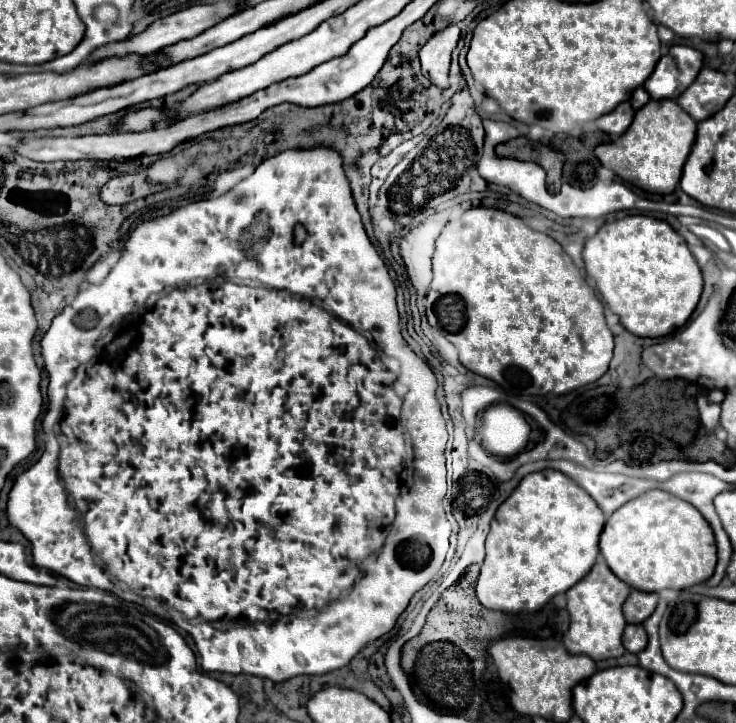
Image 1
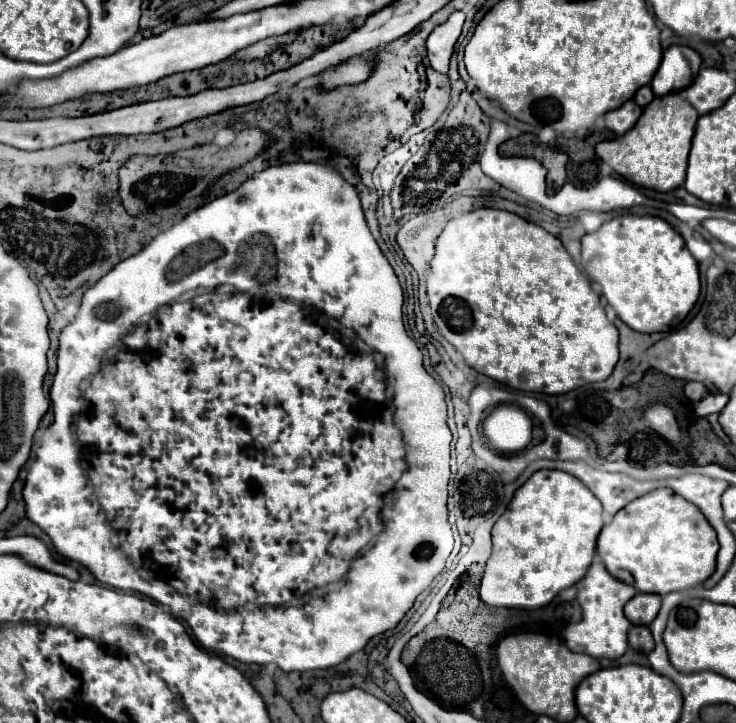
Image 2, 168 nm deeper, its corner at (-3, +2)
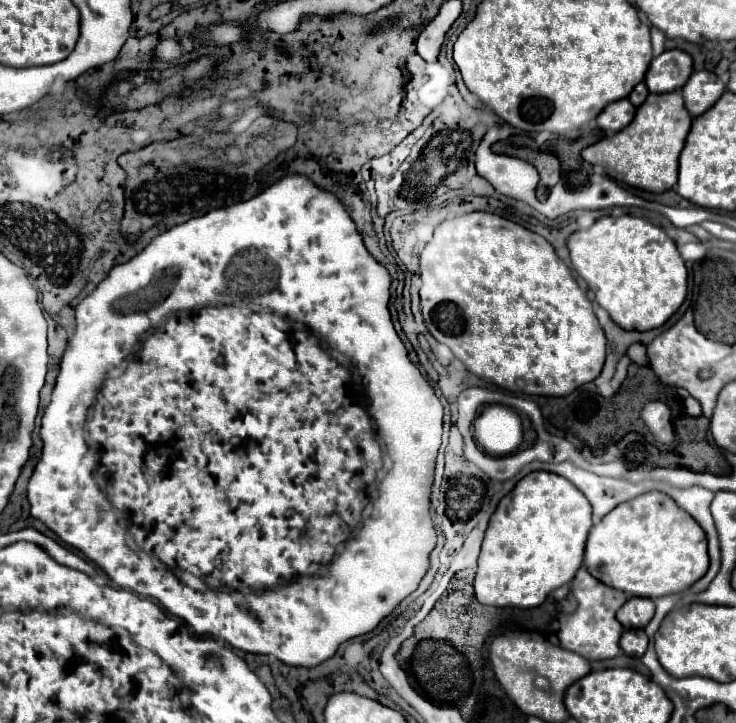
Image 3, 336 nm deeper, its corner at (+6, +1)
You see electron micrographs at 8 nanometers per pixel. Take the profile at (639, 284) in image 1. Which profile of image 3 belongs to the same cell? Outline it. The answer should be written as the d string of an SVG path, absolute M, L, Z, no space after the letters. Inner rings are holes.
M604 216L596 220L594 226L590 226L588 230L574 232L568 238L568 250L574 270L586 280L588 288L596 296L596 302L604 310L608 310L610 318L624 330L644 332L644 330L660 328L682 306L686 298L686 288L688 288L686 266L676 244L666 236L666 232L660 226L654 226L644 218Z

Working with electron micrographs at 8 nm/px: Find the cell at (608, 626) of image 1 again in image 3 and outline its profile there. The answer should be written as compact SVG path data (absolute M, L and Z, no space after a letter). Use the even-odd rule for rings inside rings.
M584 566L576 572L574 580L570 582L570 588L574 598L578 600L578 608L574 614L560 620L560 630L558 630L560 646L564 650L584 656L586 660L614 658L620 652L618 640L622 634L622 626L616 620L616 610L628 600L628 594L592 578Z

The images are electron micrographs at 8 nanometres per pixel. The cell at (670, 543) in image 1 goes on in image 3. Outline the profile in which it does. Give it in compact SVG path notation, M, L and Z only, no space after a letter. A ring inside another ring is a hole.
M646 492L630 502L622 502L620 506L616 506L616 510L612 510L612 514L606 514L604 520L592 526L586 542L584 564L588 572L600 582L616 586L618 590L630 592L634 596L658 598L666 594L676 594L690 588L696 580L700 580L706 574L706 534L700 528L700 524L688 512L680 510L680 506L676 506L676 502L672 502L672 498L668 498L664 492Z

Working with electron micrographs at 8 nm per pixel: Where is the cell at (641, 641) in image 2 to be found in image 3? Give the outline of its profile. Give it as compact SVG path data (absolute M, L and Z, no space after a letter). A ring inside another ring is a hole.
M630 628L622 634L620 648L634 658L642 658L644 650L648 648L648 636L644 634L642 628Z

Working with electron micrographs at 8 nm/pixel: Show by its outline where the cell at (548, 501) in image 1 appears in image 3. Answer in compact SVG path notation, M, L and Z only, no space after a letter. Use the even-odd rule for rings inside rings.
M530 472L508 494L508 500L504 498L500 500L496 512L490 518L490 524L482 542L482 554L478 560L476 580L474 580L476 600L480 604L492 602L486 606L498 606L498 608L540 606L552 590L570 582L576 570L582 566L584 544L586 544L586 536L590 528L592 528L592 506L584 498L584 494L576 490L576 486L572 486L566 478L560 478L558 474L552 474L552 472Z

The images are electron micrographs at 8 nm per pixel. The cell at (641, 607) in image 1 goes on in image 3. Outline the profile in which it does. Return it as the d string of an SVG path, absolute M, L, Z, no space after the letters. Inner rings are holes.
M630 598L618 610L616 618L624 628L644 628L654 616L654 600L650 598Z

